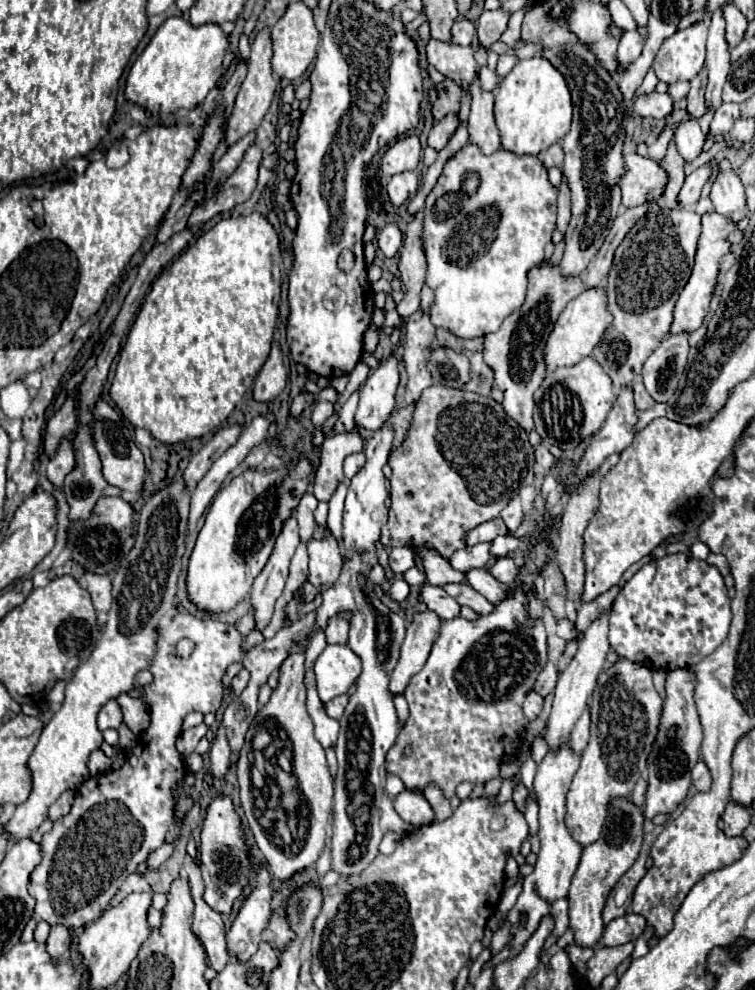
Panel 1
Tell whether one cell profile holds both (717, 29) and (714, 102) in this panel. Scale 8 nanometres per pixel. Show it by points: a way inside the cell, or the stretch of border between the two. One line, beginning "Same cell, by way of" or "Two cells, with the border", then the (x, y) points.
Same cell, by way of (716, 92)

